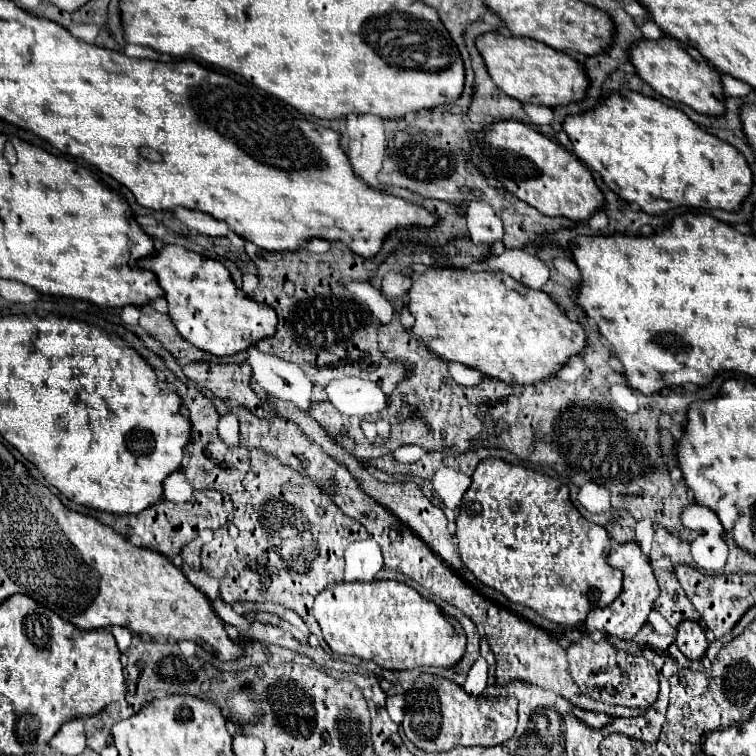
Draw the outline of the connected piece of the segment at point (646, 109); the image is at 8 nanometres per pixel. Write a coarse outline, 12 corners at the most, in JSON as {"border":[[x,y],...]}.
{"border":[[620,91],[568,115],[574,155],[648,215],[738,211],[738,149]]}

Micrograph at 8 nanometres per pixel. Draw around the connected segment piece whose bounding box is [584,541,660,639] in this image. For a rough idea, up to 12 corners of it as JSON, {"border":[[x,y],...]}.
{"border":[[638,543],[612,547],[622,593],[594,609],[584,631],[632,639],[660,595]]}

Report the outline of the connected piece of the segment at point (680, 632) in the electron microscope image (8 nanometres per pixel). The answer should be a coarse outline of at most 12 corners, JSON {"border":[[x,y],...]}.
{"border":[[688,619],[678,625],[676,643],[688,659],[708,649],[704,629]]}

